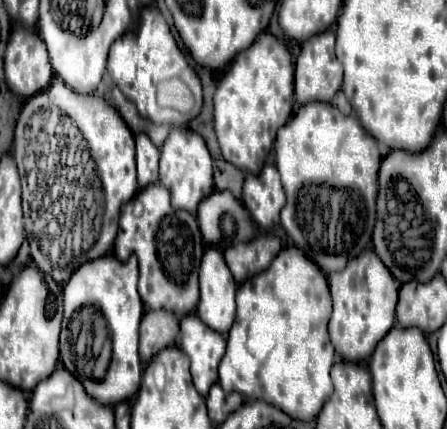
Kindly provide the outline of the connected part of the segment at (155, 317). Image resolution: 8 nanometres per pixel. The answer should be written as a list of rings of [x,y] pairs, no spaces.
[[[163,310],[147,312],[139,328],[141,362],[149,362],[163,348],[173,346],[177,332],[179,332],[179,318],[175,318],[175,314],[163,314]]]

